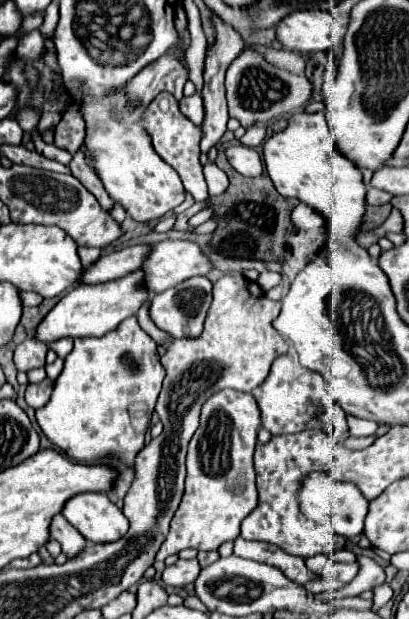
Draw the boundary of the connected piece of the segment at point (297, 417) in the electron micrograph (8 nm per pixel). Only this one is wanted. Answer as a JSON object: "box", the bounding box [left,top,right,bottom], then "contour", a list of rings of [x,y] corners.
{"box":[252,351,328,435],"contour":[[[288,351],[280,357],[276,357],[266,381],[252,391],[252,395],[254,395],[254,399],[260,407],[262,425],[272,435],[298,433],[298,431],[312,429],[312,427],[322,427],[320,421],[318,421],[320,409],[314,403],[322,403],[326,393],[328,391],[326,391],[324,379],[318,373],[312,373],[310,369],[304,369],[298,361],[296,351]]]}

